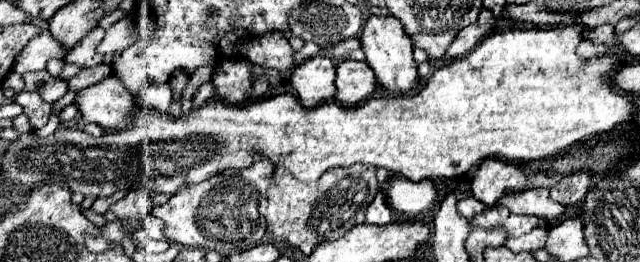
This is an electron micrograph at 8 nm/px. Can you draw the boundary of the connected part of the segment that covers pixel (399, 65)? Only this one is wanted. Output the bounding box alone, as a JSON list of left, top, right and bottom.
[361,16,417,94]

